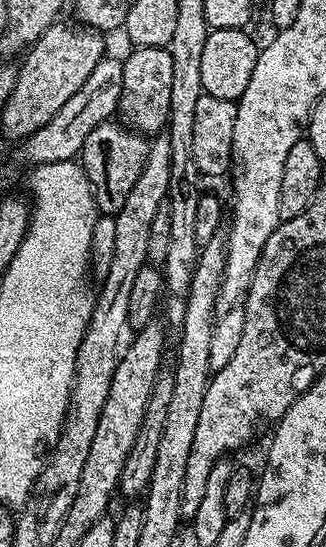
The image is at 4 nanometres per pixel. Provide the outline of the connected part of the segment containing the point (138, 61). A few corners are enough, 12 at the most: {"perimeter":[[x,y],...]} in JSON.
{"perimeter":[[139,46],[123,58],[119,118],[156,136],[171,104],[171,56]]}

